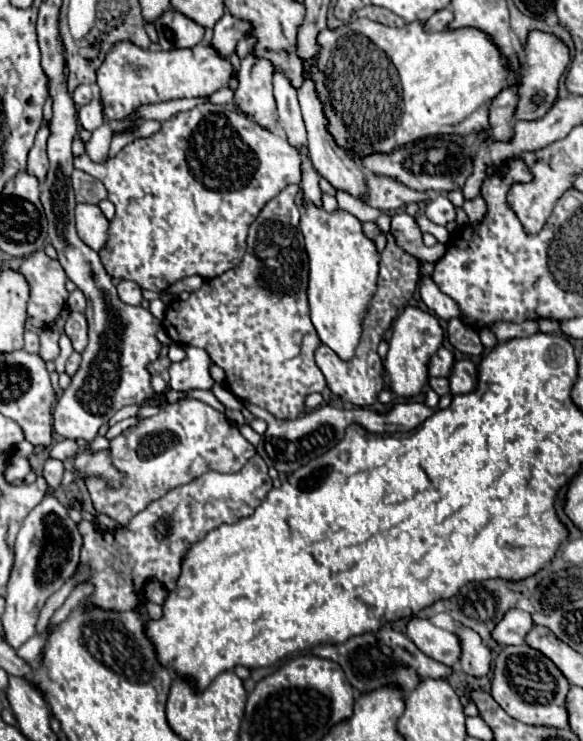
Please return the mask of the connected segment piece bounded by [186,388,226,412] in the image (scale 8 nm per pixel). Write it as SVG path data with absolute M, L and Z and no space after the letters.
M188 390L186 392L186 396L190 396L190 398L196 398L196 400L202 400L202 402L206 402L206 404L210 404L212 408L218 408L220 412L224 412L226 408L216 400L216 396L210 392L210 390Z

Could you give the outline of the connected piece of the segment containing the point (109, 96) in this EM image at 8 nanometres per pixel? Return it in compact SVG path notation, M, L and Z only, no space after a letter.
M128 40L116 42L100 68L96 70L96 84L100 88L104 120L132 120L142 106L158 104L176 98L210 96L216 90L228 86L236 88L238 82L232 76L232 64L222 60L210 44L196 44L194 48L152 50L140 48Z

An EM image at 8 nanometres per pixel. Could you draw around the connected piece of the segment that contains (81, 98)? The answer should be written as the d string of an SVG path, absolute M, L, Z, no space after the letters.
M78 86L74 92L72 92L72 100L78 104L78 106L84 106L88 104L92 98L92 92L90 92L90 86Z

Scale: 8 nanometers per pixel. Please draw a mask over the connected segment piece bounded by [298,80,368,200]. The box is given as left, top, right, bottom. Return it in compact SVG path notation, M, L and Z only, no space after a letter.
M306 80L306 84L298 90L298 100L300 100L300 108L302 108L306 132L308 132L308 150L310 150L310 160L312 160L314 168L336 190L348 192L350 196L362 200L366 196L366 190L368 190L366 176L362 174L360 166L346 152L342 152L342 148L338 148L334 144L334 138L330 136L330 132L326 132L326 118L322 116L322 104L318 104L318 96L314 96L314 84L310 80Z

